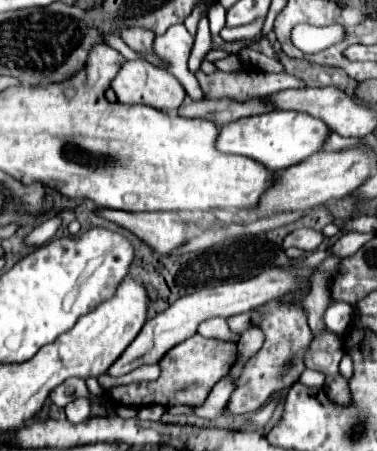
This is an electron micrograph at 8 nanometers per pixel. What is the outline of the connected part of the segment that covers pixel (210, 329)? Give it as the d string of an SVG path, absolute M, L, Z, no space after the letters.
M212 318L200 324L200 336L216 338L216 340L230 340L232 332L228 330L228 324L224 318Z

